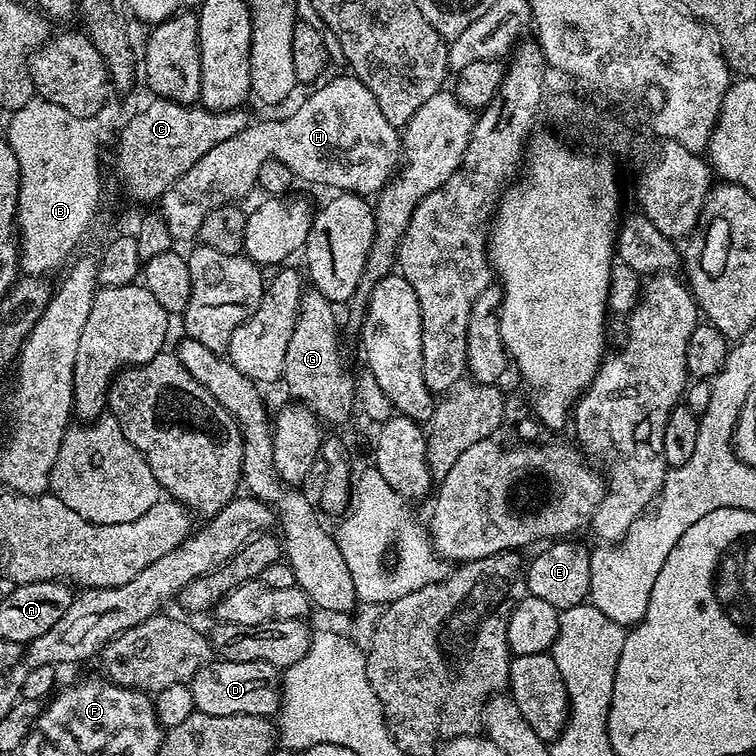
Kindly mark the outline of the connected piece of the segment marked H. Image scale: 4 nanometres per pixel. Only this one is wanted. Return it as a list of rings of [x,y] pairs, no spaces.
[[[351,74],[336,76],[333,80],[325,79],[289,116],[281,120],[264,120],[261,124],[249,123],[234,138],[226,138],[226,142],[218,142],[182,178],[178,178],[164,191],[158,201],[159,215],[168,225],[168,232],[173,241],[188,240],[197,235],[202,220],[211,211],[233,202],[240,202],[251,188],[257,187],[258,170],[262,170],[262,162],[277,160],[292,171],[297,181],[309,180],[312,184],[325,184],[328,188],[336,188],[340,192],[355,192],[365,198],[379,194],[388,181],[396,175],[402,163],[402,136],[397,125],[386,122],[386,114],[374,102],[374,94],[362,86],[362,82]]]

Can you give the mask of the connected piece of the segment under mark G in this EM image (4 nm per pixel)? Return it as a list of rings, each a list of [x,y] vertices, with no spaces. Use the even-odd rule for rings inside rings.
[[[311,286],[305,287],[300,293],[300,309],[298,310],[298,318],[294,322],[294,334],[290,334],[290,343],[286,345],[286,362],[284,363],[284,375],[282,377],[283,383],[288,383],[288,388],[297,396],[297,401],[303,402],[317,417],[329,420],[332,424],[340,424],[346,421],[352,412],[352,399],[356,396],[356,384],[352,381],[352,376],[348,373],[348,368],[344,365],[344,356],[340,353],[340,332],[336,329],[336,312],[333,301],[327,300],[324,295],[320,293],[317,288]]]

